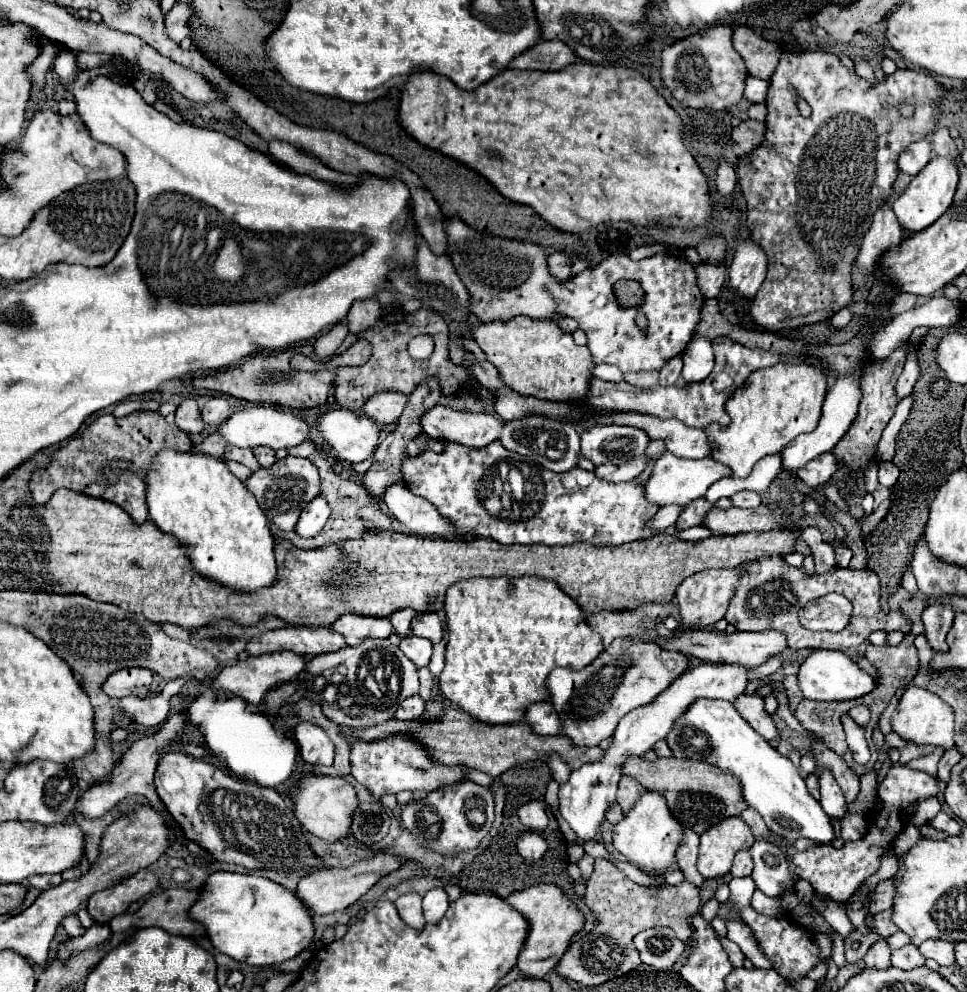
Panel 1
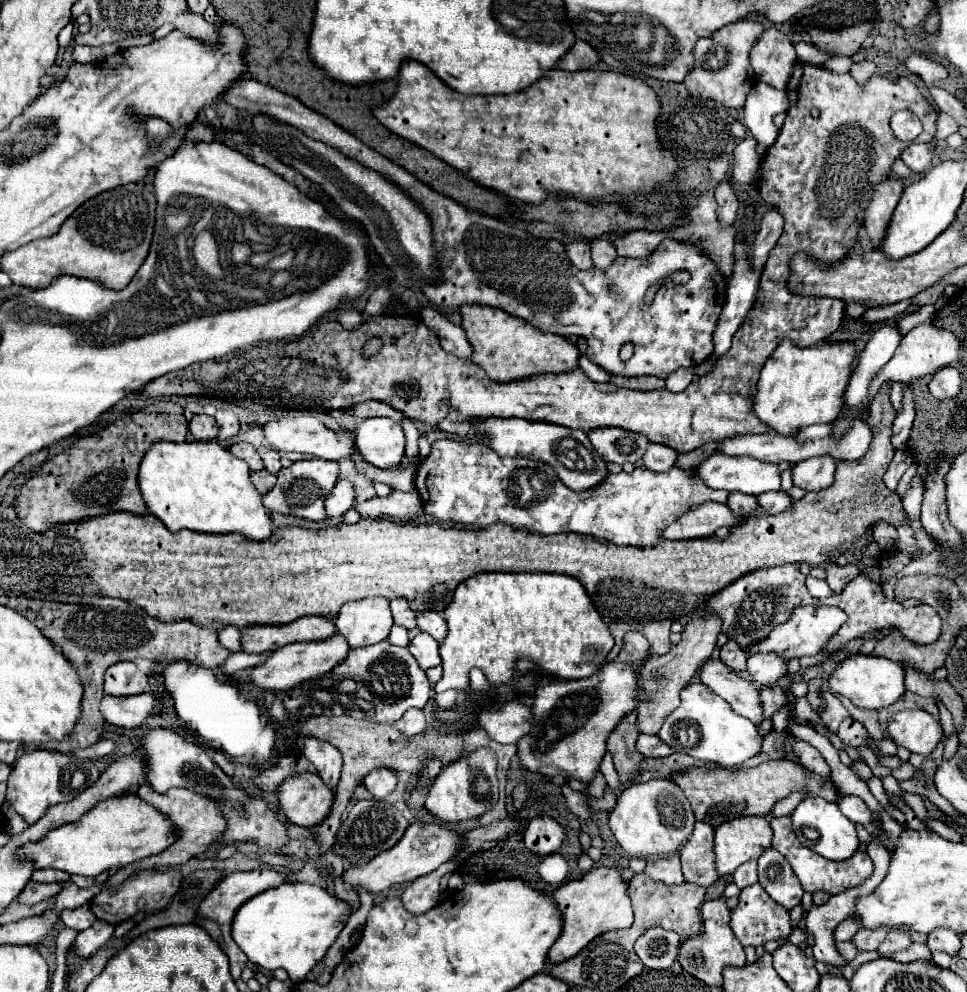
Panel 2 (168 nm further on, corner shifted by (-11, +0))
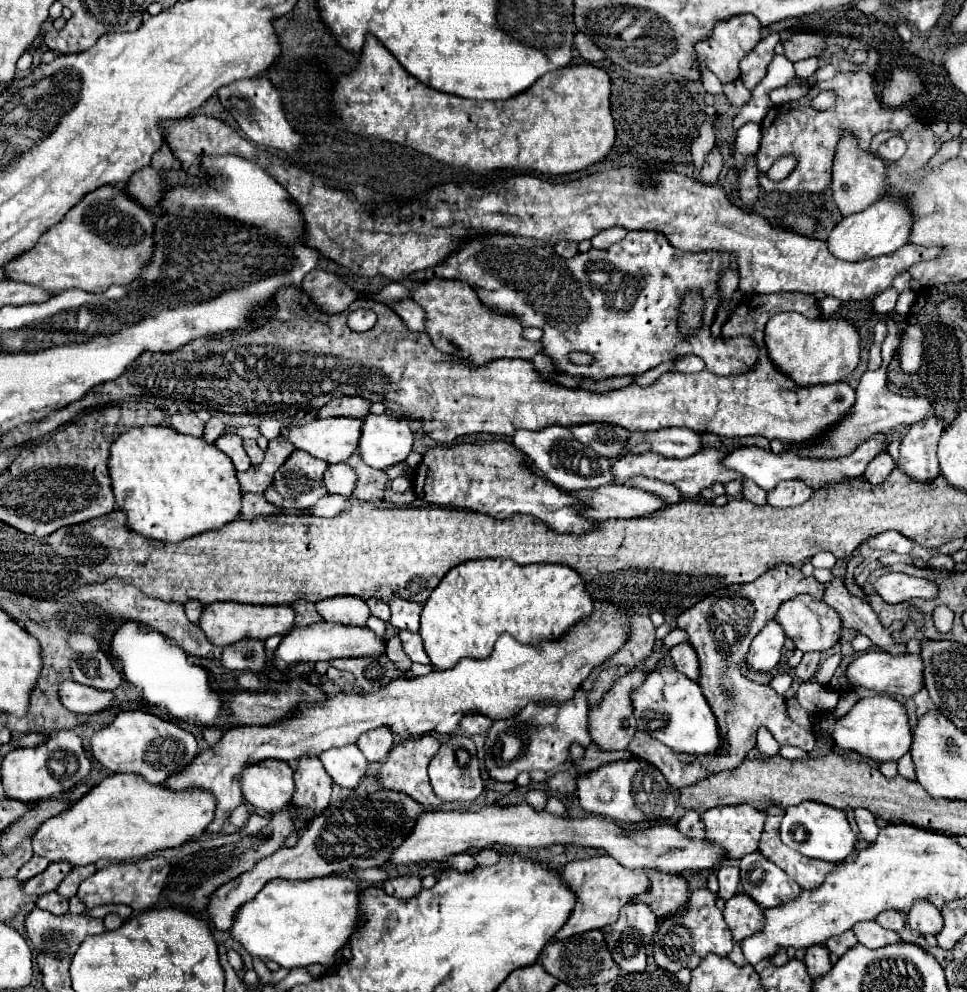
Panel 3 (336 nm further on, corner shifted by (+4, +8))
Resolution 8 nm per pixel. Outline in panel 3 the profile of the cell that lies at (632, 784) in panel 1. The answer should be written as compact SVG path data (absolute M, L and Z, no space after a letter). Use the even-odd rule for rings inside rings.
M611 666L611 668L601 670L599 676L597 676L597 680L593 682L591 692L589 692L589 706L597 704L603 698L603 694L607 694L607 690L613 686L613 682L617 678L621 678L623 674L627 674L629 670L631 670L629 666Z

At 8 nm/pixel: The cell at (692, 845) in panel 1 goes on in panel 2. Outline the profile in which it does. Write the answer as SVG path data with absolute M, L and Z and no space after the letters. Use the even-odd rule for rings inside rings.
M696 822L692 838L680 850L682 872L686 882L706 888L718 880L718 874L714 870L712 840L714 828L704 822Z

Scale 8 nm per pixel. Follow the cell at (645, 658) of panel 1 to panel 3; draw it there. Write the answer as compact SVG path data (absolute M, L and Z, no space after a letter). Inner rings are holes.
M577 690L575 698L571 698L565 704L557 706L537 706L529 704L525 710L521 710L519 718L511 720L501 720L495 722L489 732L487 732L487 742L483 746L485 750L485 770L493 780L499 782L515 782L515 778L521 772L531 772L531 770L555 770L561 764L569 760L569 746L571 742L579 742L581 746L589 746L589 732L587 732L587 692ZM505 736L515 736L521 742L521 752L513 760L503 758L503 738Z

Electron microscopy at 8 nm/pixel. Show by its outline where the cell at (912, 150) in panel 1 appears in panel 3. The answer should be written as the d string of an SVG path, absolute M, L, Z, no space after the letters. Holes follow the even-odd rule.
M895 136L895 138L889 138L887 142L883 142L883 144L879 146L877 154L879 154L885 162L895 162L895 160L899 160L899 158L905 154L905 150L907 150L905 140L903 140L901 136Z

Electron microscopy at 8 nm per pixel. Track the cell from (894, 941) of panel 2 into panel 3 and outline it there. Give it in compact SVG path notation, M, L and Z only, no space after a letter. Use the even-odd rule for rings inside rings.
M885 910L877 916L877 922L887 930L901 930L905 926L903 914L899 910Z

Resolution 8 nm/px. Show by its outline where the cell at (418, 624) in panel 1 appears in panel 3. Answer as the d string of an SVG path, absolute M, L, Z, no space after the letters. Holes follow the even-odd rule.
M393 596L389 600L391 606L391 626L395 626L397 630L409 630L409 632L419 632L419 614L421 614L421 606L409 600L403 600L401 596Z

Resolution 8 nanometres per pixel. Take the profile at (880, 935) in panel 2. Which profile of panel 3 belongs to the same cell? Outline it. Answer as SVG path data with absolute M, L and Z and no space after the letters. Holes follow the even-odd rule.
M847 930L845 934L839 934L837 938L829 938L829 942L827 942L827 948L837 956L843 956L853 946L857 946L857 938L851 930Z

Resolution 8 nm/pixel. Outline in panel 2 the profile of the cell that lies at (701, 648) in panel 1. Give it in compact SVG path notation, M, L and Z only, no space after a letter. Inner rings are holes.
M814 604L814 606L802 606L798 608L792 618L786 624L776 626L768 638L750 644L748 648L744 648L746 656L754 656L754 654L768 654L768 652L776 652L778 656L790 660L790 658L802 658L802 656L814 656L818 654L824 646L826 640L836 634L836 630L848 620L846 612L840 610L838 606L824 606L824 604Z

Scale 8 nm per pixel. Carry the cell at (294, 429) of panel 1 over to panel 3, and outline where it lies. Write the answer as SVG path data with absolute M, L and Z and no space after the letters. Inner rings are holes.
M323 418L307 424L281 428L281 436L293 442L299 450L309 452L327 464L345 462L359 446L361 418Z

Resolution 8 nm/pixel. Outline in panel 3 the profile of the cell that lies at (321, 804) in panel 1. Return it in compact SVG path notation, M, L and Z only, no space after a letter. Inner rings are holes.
M261 760L249 764L241 776L241 792L249 804L267 812L279 812L287 808L293 796L293 770L281 760Z

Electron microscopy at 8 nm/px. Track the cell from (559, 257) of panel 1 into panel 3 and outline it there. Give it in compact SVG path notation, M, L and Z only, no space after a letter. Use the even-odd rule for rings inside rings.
M559 242L553 246L555 252L561 256L561 258L573 258L577 254L577 244L575 242Z

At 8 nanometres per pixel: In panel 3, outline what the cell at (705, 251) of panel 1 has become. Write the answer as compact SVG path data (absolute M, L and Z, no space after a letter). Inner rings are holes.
M715 144L713 150L707 154L707 158L705 158L705 162L703 162L699 180L701 180L703 184L715 182L717 176L719 176L719 172L721 172L721 166L723 166L723 156L721 156L721 152L719 152L719 146Z

